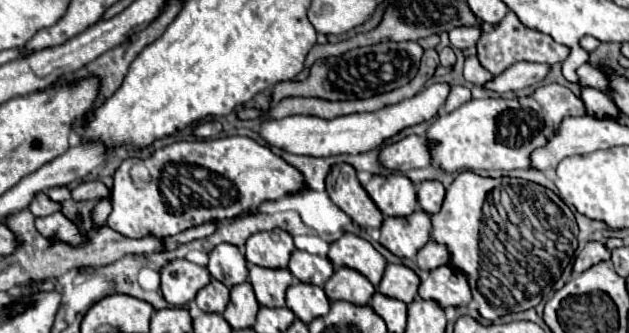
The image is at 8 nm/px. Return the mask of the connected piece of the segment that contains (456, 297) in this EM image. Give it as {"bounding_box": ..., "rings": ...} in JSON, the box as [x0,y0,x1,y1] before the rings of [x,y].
{"bounding_box":[418,266,472,308],"rings":[[[438,266],[438,270],[432,270],[428,278],[422,280],[418,294],[420,298],[436,300],[442,308],[464,306],[472,300],[466,274],[454,270],[454,266]]]}

